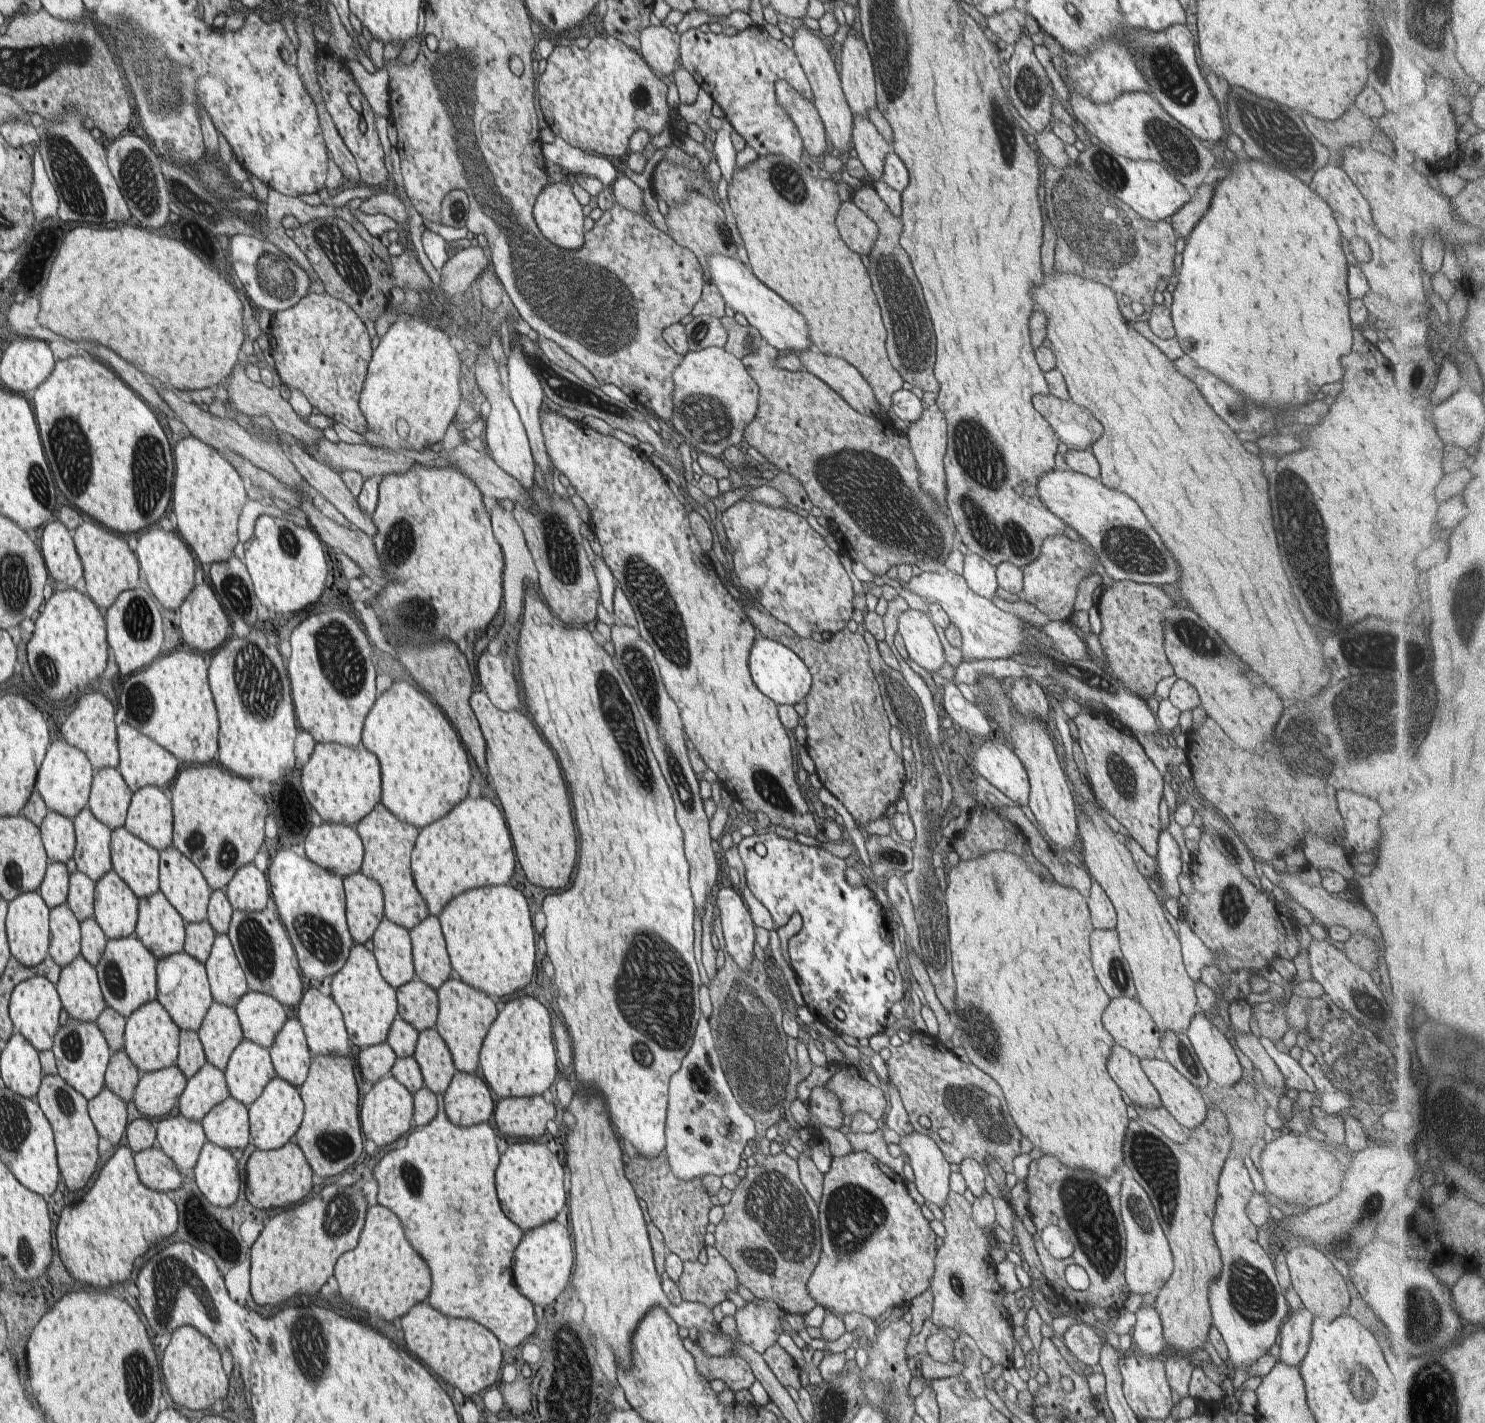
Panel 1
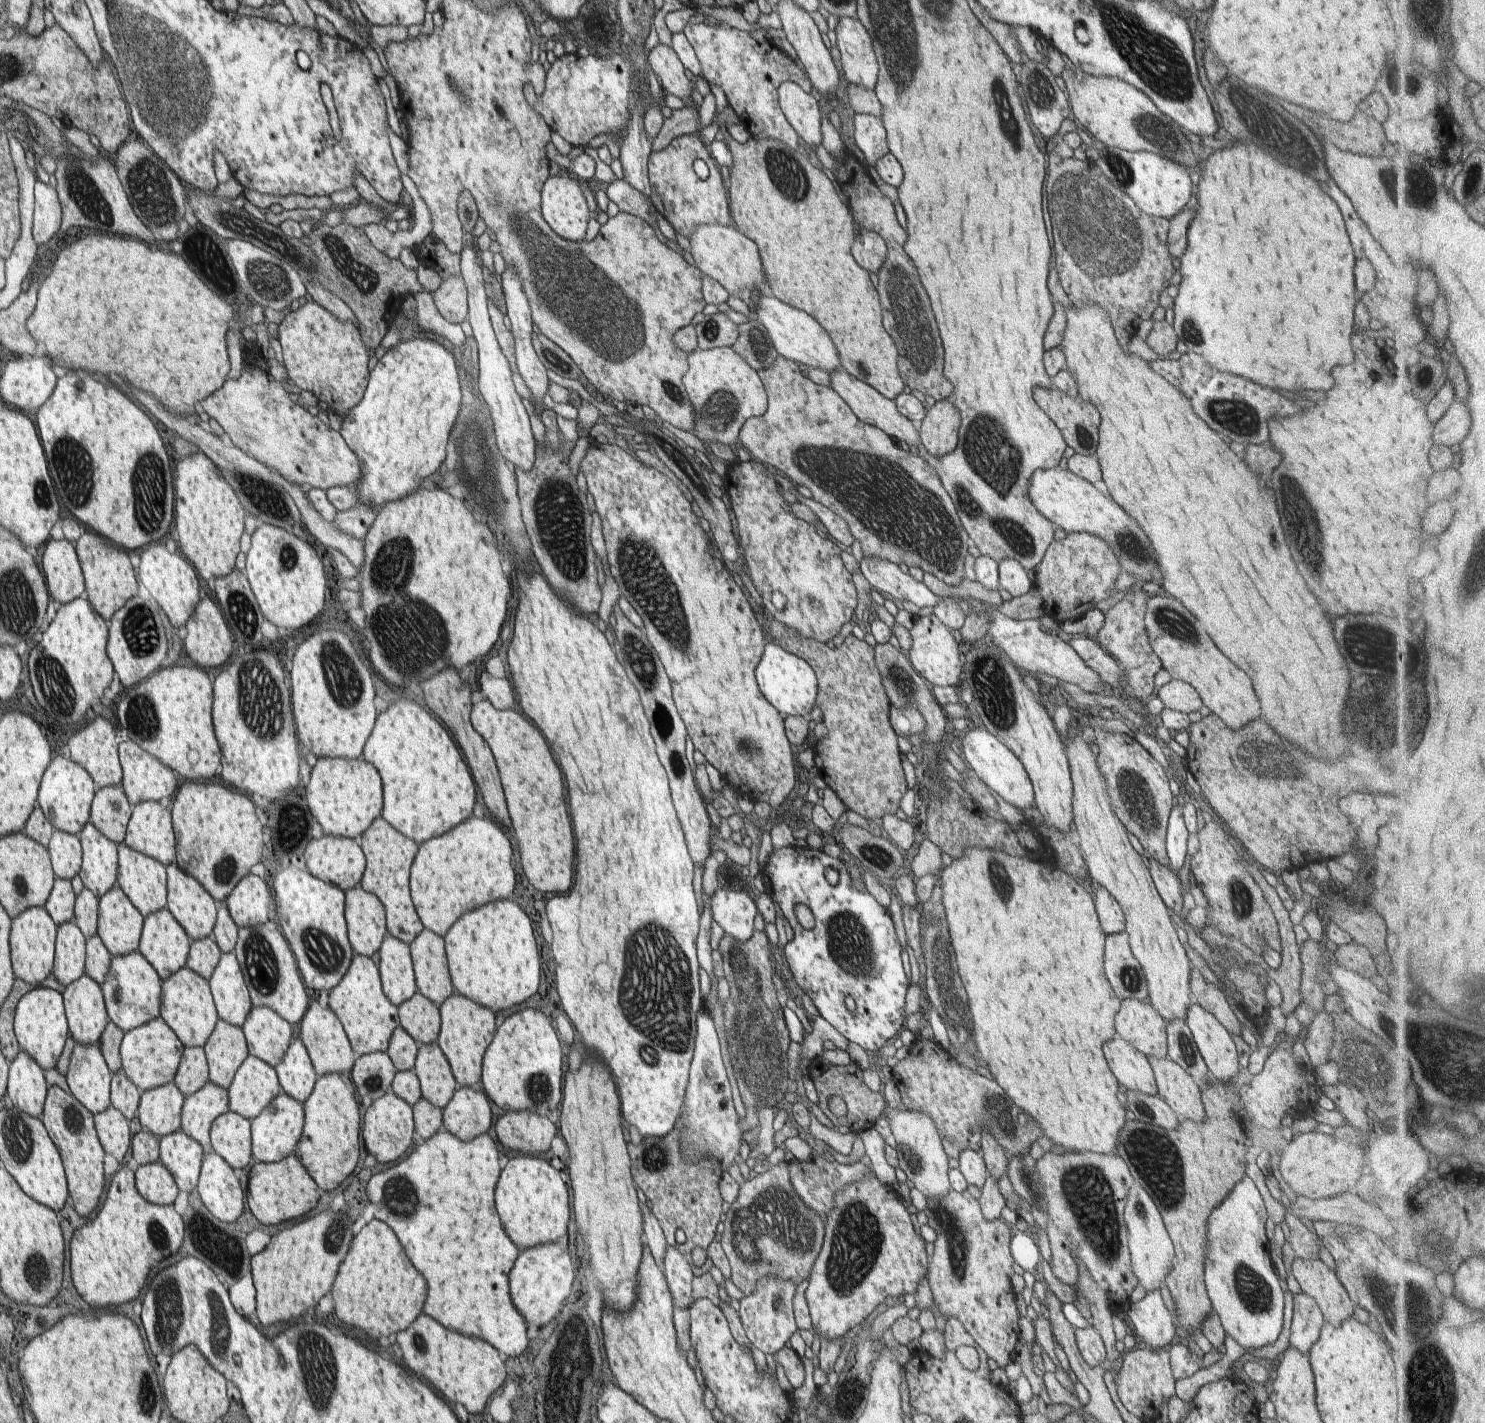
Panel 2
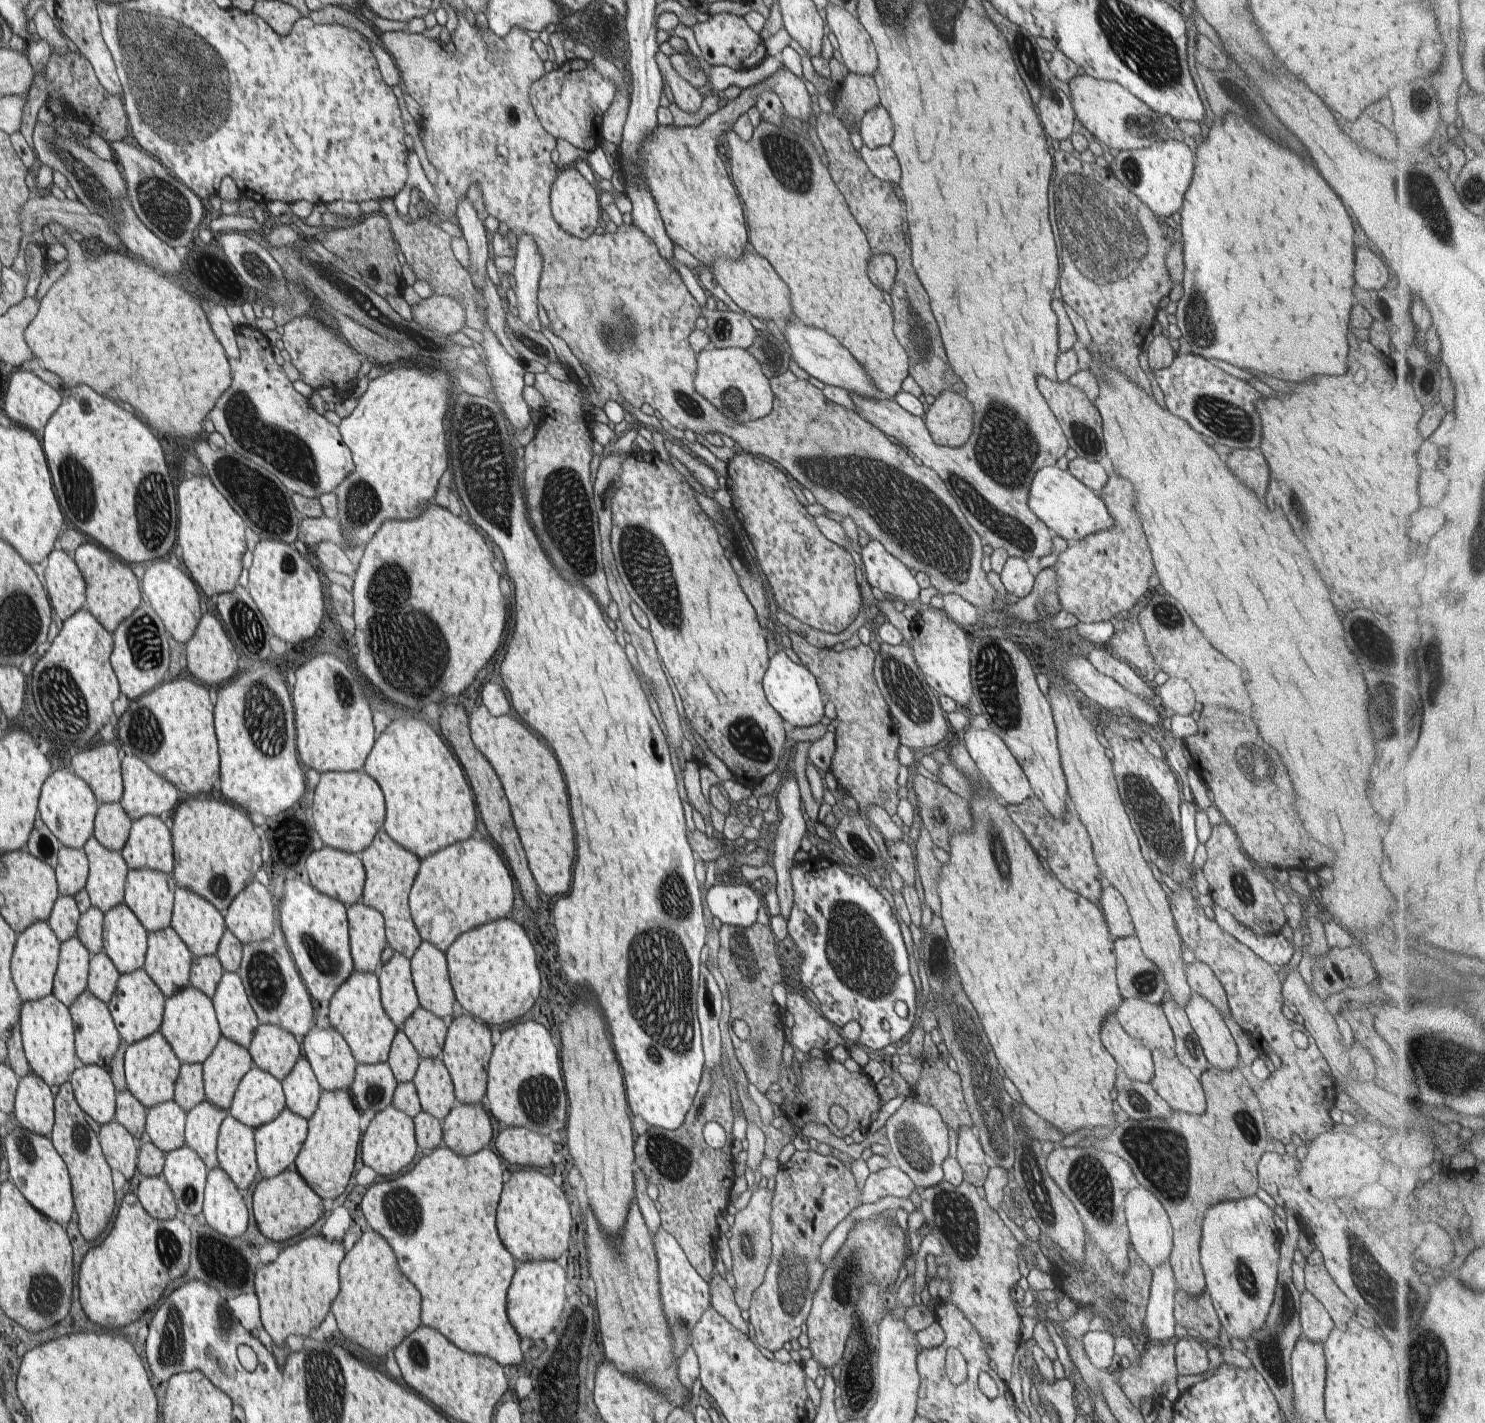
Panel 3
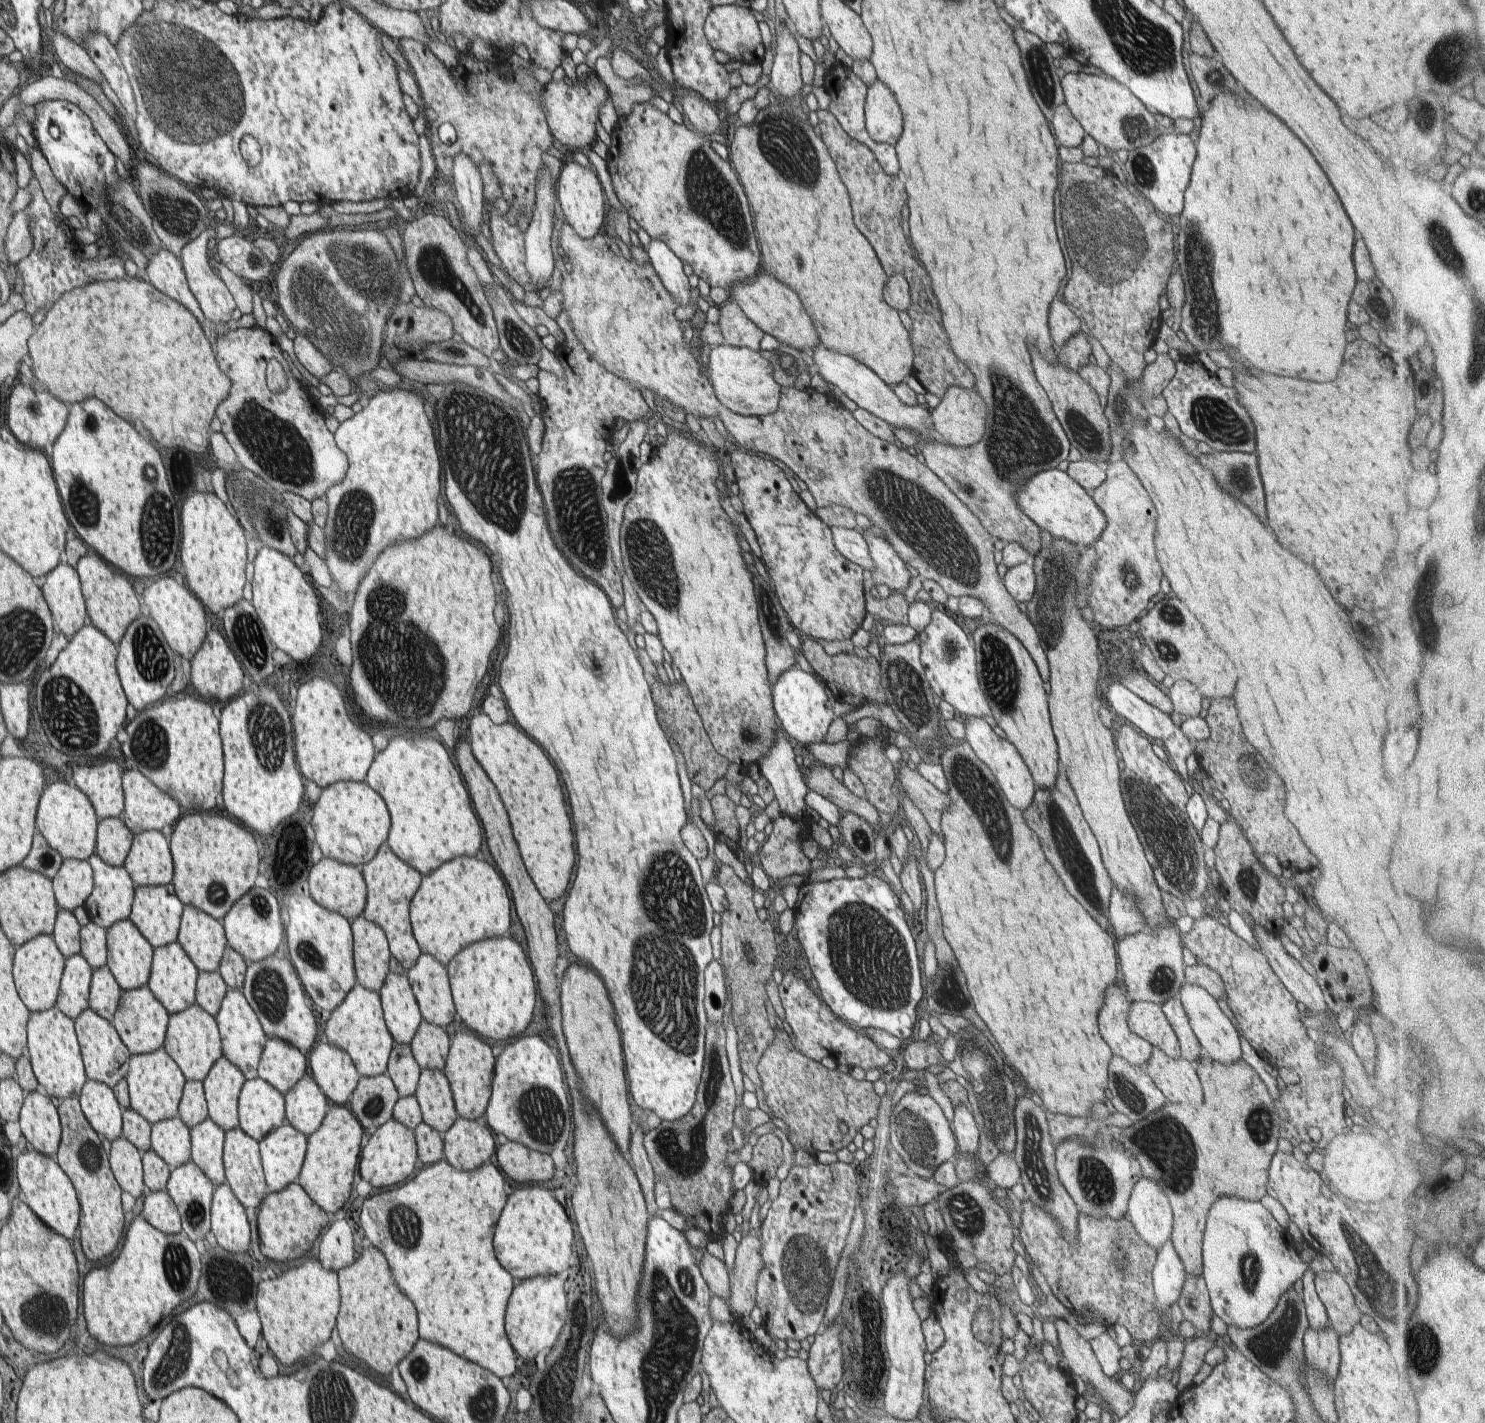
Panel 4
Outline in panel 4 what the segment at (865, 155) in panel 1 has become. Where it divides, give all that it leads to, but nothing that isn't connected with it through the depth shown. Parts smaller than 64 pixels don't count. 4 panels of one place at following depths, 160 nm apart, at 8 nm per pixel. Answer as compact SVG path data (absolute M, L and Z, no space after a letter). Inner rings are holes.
M878 78L867 86L865 125L877 143L896 144L902 134L902 110L894 94Z

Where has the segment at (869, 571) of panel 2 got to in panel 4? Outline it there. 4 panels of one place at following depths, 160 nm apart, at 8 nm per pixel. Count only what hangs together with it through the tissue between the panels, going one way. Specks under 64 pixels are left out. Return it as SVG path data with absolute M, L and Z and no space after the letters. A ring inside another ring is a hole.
M864 531L862 536L868 543L870 556L875 562L875 568L870 571L873 574L875 583L886 585L892 591L904 591L912 576L890 541L880 538L880 536L876 536L870 531Z

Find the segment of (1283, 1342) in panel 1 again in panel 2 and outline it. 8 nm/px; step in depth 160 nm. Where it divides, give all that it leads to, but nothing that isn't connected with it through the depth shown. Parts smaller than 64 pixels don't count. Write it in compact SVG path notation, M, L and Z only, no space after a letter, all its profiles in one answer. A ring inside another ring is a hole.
M1306 1293L1293 1295L1293 1302L1290 1345L1308 1353L1318 1340L1326 1320L1318 1303Z

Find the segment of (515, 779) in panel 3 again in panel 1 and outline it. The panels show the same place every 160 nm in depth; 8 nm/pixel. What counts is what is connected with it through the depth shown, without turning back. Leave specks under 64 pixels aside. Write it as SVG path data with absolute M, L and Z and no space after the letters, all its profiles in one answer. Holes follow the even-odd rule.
M473 691L469 698L470 708L478 719L483 737L486 741L487 768L489 782L496 792L502 810L505 810L506 822L509 822L513 834L514 846L517 849L518 860L526 878L536 886L562 890L572 878L572 870L578 854L576 828L572 820L570 798L566 790L566 782L562 778L562 770L554 752L548 748L536 726L530 722L518 709L503 711L489 698L486 691Z

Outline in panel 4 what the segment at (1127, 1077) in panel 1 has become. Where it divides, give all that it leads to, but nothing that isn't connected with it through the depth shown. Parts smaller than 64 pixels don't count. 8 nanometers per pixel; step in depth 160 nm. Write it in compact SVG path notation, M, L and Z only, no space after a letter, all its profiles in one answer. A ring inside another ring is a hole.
M1120 981L1118 986L1110 986L1105 994L1104 1006L1097 1016L1101 1037L1114 1055L1125 1058L1130 1064L1145 1067L1153 1046L1132 1032L1128 1026L1133 1001L1126 996Z

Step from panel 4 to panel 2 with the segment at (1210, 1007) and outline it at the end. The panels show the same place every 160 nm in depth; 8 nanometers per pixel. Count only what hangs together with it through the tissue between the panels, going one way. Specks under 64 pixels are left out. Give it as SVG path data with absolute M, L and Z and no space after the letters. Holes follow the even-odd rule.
M1194 1000L1185 1022L1212 1079L1226 1082L1236 1076L1241 1068L1236 1045L1218 1019Z

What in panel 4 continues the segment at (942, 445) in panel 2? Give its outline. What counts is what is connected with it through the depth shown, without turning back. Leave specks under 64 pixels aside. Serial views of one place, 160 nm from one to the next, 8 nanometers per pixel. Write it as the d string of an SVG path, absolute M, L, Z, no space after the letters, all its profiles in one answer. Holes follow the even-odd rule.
M949 386L931 413L936 432L954 447L975 445L986 430L986 404L976 390Z

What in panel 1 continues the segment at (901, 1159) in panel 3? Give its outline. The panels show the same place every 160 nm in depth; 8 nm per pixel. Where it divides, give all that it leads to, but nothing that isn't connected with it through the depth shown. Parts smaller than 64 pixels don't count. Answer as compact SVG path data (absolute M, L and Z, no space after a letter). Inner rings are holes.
M918 1131L902 1135L899 1145L914 1172L914 1182L929 1206L941 1206L948 1198L950 1163L938 1143Z

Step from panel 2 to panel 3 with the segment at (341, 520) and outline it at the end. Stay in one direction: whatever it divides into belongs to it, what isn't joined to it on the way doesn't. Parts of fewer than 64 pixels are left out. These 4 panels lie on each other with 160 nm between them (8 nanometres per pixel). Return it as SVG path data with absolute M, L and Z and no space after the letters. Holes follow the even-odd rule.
M324 516L320 518L303 517L299 524L299 538L313 551L315 546L322 541L334 541L343 550L347 550L341 533L339 522Z

